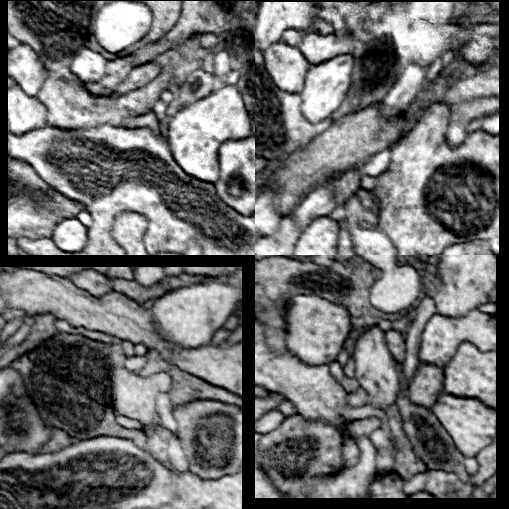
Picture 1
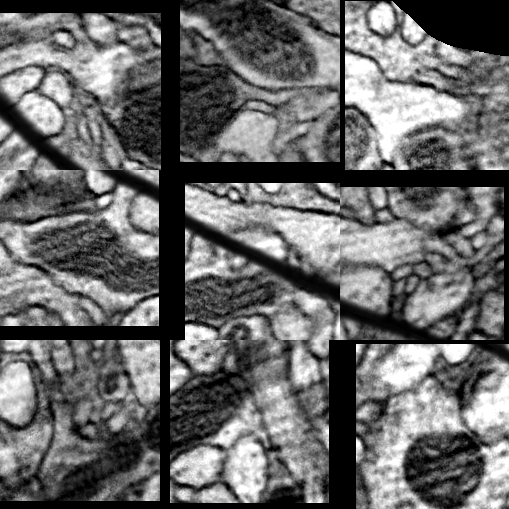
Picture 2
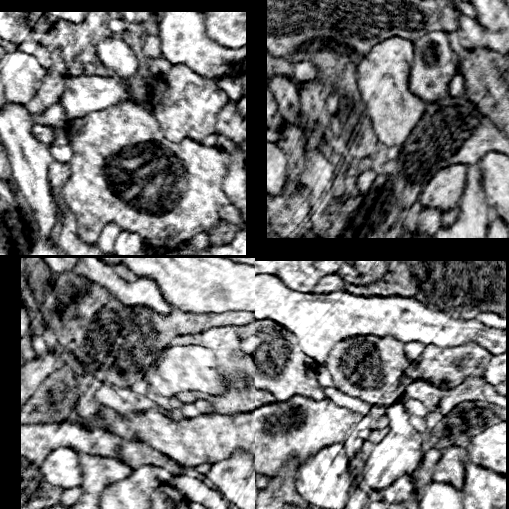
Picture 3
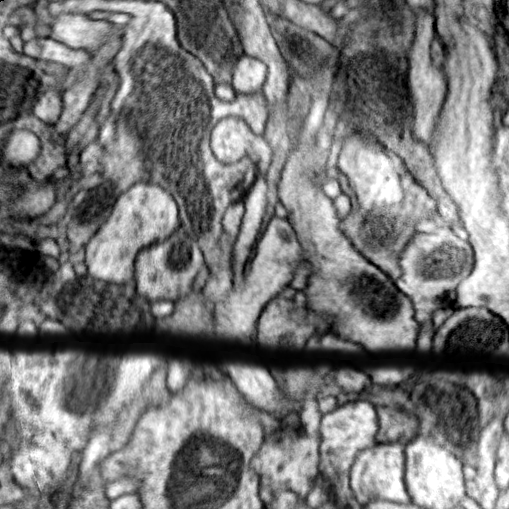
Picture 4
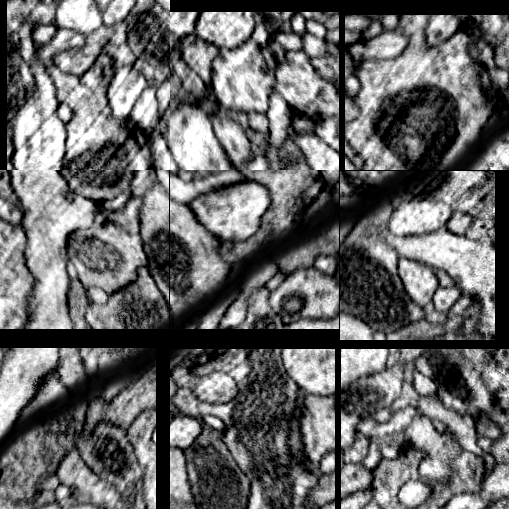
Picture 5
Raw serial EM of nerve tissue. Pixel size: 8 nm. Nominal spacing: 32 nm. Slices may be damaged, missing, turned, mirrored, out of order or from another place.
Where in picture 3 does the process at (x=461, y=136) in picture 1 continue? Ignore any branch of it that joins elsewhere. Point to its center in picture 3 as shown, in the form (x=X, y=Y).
(x=108, y=233)

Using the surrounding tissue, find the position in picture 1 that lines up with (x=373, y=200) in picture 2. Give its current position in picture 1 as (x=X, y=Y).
(x=269, y=415)

